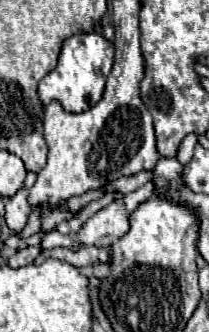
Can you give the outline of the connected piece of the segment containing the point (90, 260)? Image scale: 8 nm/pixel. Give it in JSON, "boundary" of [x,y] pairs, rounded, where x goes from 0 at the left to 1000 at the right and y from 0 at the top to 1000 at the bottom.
{"boundary":[[[378,735],[368,753],[340,747],[244,747],[244,753],[196,753],[196,765],[167,777],[167,795],[196,795],[215,777],[273,777],[301,783],[321,795],[349,795],[368,807],[388,801],[455,801],[474,789],[522,795],[531,789],[531,765],[512,747],[464,747],[464,741],[407,741]]]}

